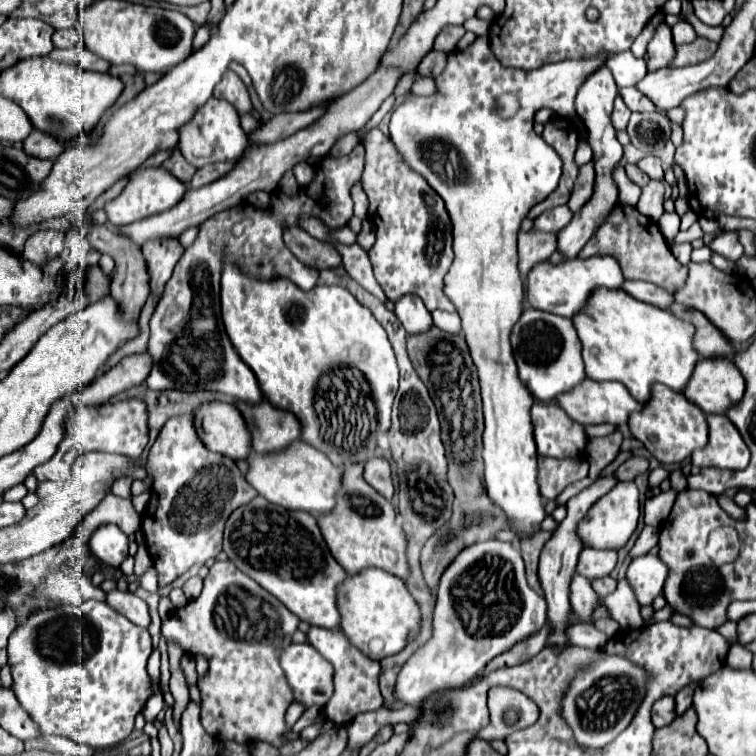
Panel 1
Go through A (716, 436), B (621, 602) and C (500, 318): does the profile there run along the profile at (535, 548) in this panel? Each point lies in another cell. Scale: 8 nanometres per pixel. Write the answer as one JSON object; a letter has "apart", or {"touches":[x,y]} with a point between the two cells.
{"A":"apart","B":"apart","C":{"touches":[529,536]}}

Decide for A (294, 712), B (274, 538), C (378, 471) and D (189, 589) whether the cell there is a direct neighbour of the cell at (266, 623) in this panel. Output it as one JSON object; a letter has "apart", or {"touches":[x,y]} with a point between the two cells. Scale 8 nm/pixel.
{"A":{"touches":[285,718]},"B":{"touches":[263,588]},"C":"apart","D":{"touches":[199,592]}}

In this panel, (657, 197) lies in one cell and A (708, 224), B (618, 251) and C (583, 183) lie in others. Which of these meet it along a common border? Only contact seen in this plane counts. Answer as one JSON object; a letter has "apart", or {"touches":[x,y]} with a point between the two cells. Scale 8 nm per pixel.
{"A":"apart","B":{"touches":[644,215]},"C":"apart"}

